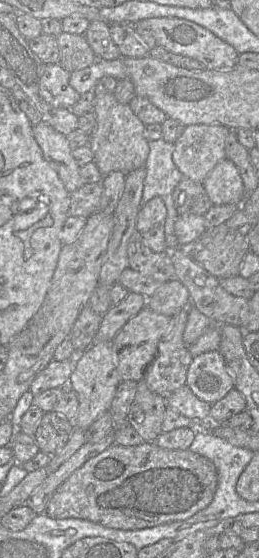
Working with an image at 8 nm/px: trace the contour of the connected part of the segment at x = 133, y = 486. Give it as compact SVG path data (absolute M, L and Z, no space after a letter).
M155 442L137 446L114 444L76 470L56 490L45 513L53 519L78 518L115 529L140 530L193 516L212 502L217 485L218 474L213 462L189 449L167 450Z

